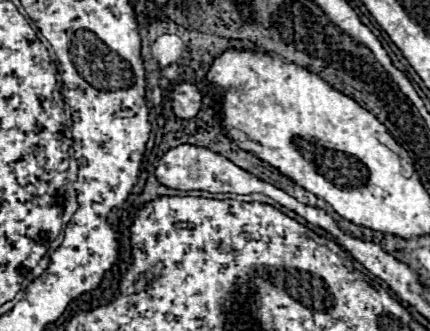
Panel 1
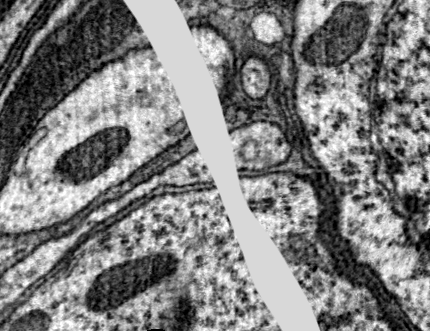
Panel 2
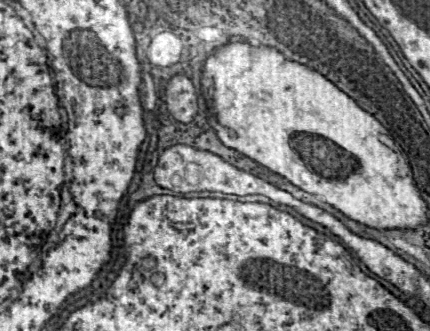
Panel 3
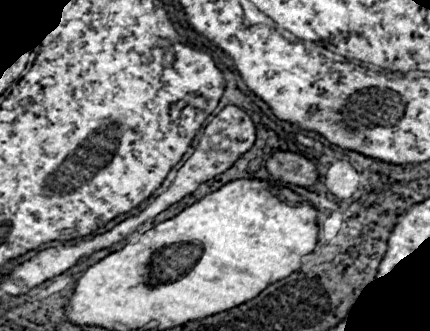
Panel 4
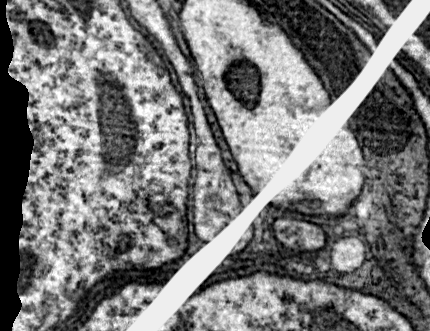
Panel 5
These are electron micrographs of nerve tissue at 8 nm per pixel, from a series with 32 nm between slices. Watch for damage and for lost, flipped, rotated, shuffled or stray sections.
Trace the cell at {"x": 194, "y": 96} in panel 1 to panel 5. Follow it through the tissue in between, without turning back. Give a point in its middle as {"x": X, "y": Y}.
{"x": 295, "y": 233}

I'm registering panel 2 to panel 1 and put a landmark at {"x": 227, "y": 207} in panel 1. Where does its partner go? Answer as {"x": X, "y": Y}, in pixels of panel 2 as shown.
{"x": 196, "y": 198}

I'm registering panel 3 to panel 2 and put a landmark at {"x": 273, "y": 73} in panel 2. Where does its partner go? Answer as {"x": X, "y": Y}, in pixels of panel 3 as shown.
{"x": 164, "y": 95}

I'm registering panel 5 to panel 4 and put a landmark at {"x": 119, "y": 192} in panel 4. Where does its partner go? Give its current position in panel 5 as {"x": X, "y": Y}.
{"x": 161, "y": 108}

